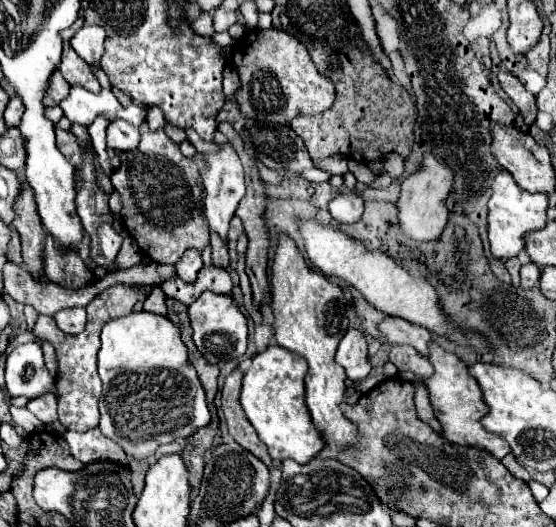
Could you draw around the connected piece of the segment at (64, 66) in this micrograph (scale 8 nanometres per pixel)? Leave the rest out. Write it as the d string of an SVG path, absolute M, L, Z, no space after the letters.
M78 18L70 28L66 28L62 32L64 36L64 52L62 52L62 62L60 62L60 72L66 78L68 84L80 84L90 92L100 92L100 82L96 80L96 76L92 74L90 66L74 52L74 48L70 46L72 36L82 28L82 18Z

